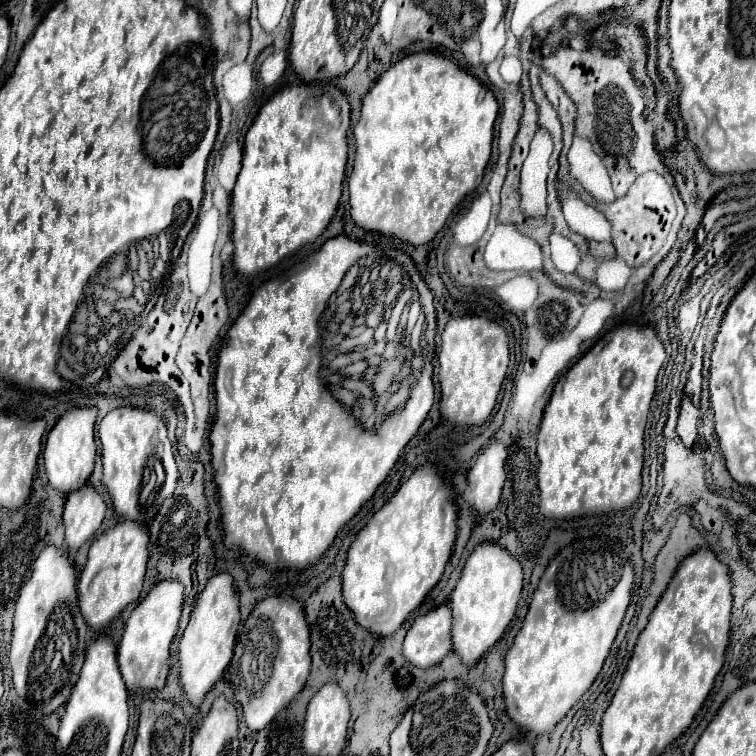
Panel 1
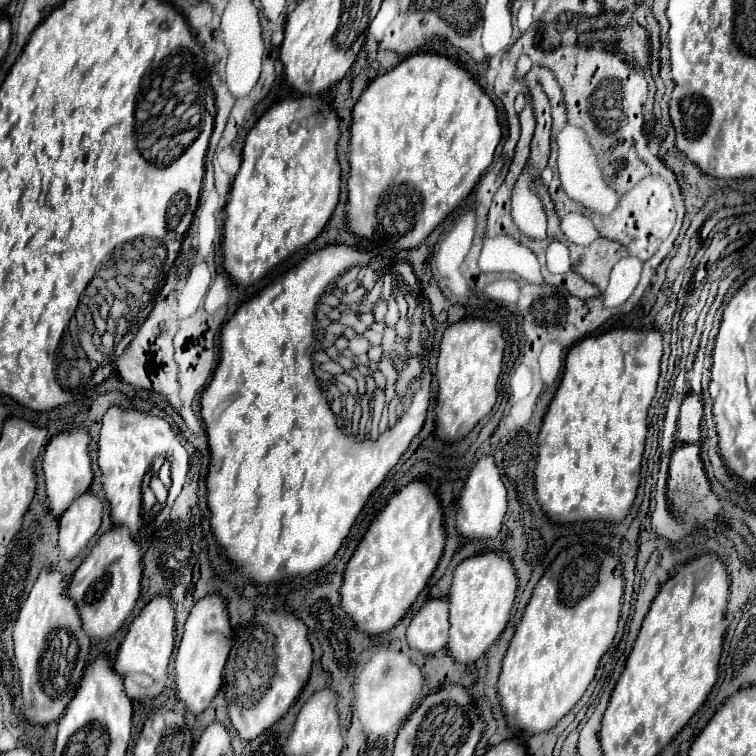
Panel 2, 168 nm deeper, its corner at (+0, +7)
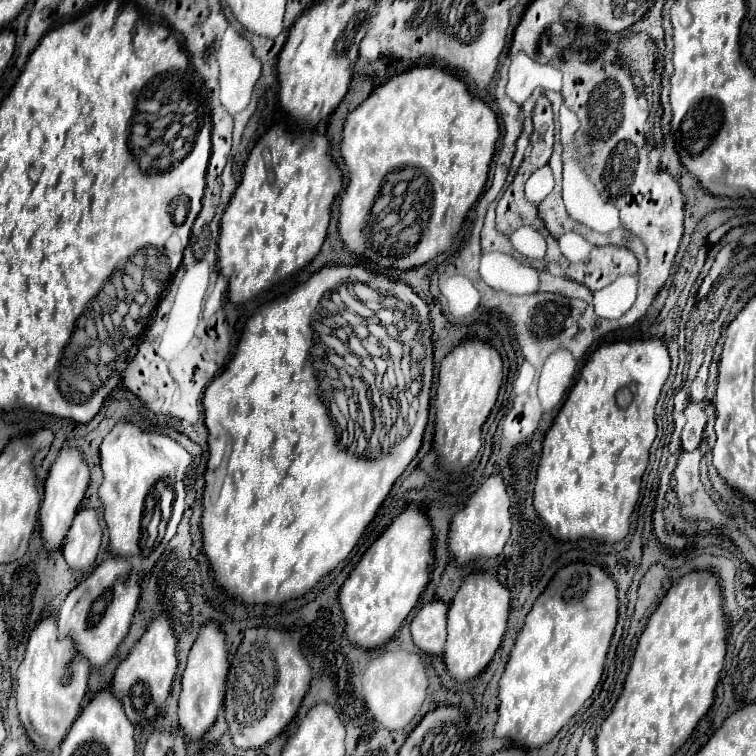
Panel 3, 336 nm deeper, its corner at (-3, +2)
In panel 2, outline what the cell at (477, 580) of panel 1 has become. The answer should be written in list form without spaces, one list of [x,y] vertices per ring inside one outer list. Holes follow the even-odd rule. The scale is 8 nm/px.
[[[483,551],[459,563],[453,571],[453,583],[449,591],[449,653],[459,663],[477,661],[503,633],[517,593],[517,575],[513,563],[503,551]]]

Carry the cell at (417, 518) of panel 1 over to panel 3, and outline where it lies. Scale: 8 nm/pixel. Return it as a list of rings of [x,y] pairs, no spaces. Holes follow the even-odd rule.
[[[416,508],[404,510],[390,528],[366,550],[338,592],[346,620],[346,638],[360,648],[378,648],[392,640],[424,592],[434,570],[432,526]]]

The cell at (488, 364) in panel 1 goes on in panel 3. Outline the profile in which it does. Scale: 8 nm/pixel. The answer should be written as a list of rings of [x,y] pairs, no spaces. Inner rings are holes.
[[[482,340],[462,342],[442,360],[436,388],[434,428],[434,450],[440,466],[450,468],[452,472],[462,472],[474,462],[482,446],[482,424],[494,408],[502,376],[502,358],[498,350]]]

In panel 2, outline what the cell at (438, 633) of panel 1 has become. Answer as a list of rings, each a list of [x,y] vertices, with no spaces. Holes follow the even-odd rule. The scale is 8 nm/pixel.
[[[427,599],[407,627],[407,643],[423,655],[433,655],[447,645],[449,605],[445,599]]]

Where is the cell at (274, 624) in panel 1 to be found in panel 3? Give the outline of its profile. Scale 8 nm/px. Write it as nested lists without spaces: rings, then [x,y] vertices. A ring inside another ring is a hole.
[[[250,628],[238,646],[228,674],[226,720],[234,746],[260,748],[276,738],[296,716],[308,692],[312,668],[300,650],[300,634],[280,628]]]

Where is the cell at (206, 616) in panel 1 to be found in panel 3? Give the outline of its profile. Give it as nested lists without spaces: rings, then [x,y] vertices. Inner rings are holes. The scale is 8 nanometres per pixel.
[[[208,622],[202,626],[190,654],[188,654],[188,664],[182,676],[182,692],[178,700],[178,722],[184,734],[190,740],[200,740],[210,726],[216,722],[218,710],[224,702],[224,692],[226,692],[226,676],[228,676],[228,650],[226,650],[226,640],[218,624]]]

